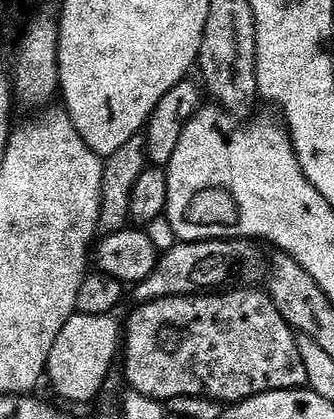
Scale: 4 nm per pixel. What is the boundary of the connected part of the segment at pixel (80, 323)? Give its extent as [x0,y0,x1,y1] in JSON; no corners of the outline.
[47,314,123,403]

